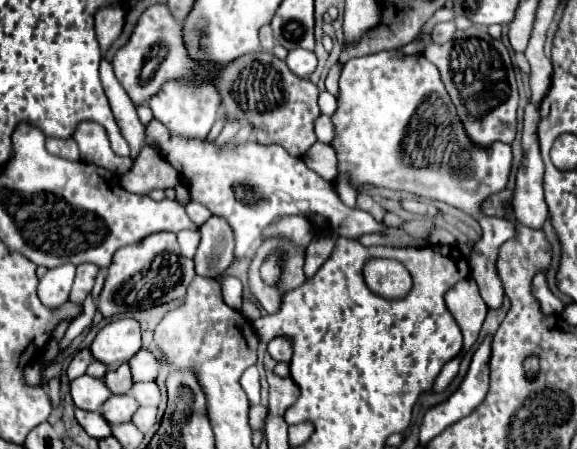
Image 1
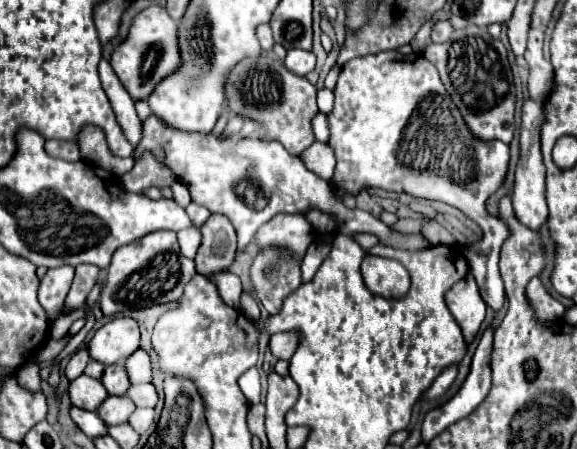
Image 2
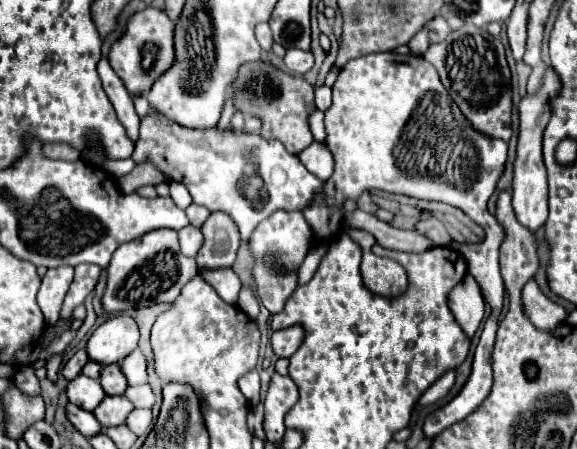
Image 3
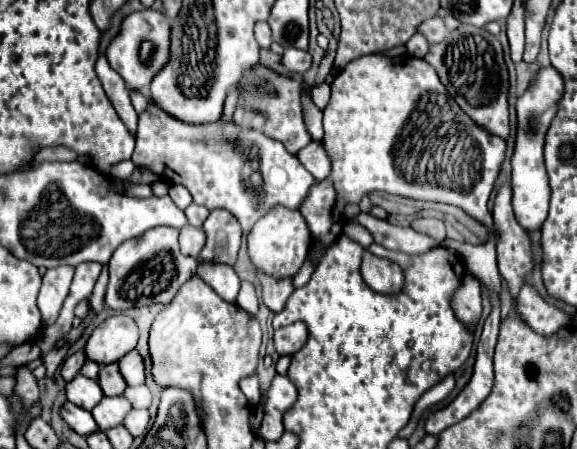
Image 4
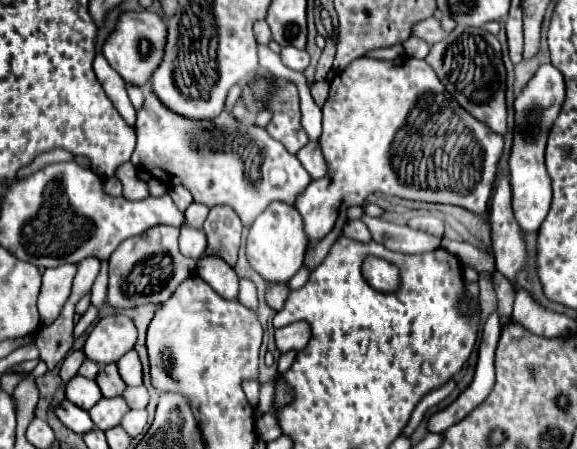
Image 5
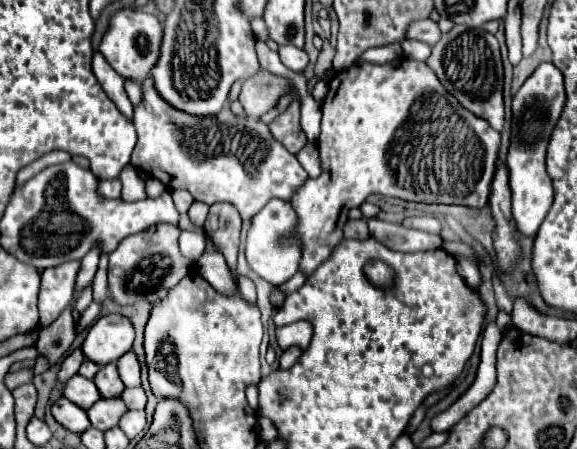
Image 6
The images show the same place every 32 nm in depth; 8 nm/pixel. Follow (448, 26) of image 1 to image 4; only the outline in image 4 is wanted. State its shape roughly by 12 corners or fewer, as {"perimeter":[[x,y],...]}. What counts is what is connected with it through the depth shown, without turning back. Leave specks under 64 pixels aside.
{"perimeter":[[440,16],[426,20],[418,32],[436,44],[446,38],[444,20]]}

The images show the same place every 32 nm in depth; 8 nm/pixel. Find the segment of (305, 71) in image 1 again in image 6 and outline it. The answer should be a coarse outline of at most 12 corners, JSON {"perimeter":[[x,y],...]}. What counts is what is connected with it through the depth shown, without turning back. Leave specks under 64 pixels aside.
{"perimeter":[[280,46],[282,64],[304,72],[308,54],[296,46]]}

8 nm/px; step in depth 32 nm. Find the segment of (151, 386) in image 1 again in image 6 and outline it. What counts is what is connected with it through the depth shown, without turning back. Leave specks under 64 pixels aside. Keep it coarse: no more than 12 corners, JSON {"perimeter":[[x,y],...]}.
{"perimeter":[[142,386],[126,388],[120,398],[130,410],[144,410]]}

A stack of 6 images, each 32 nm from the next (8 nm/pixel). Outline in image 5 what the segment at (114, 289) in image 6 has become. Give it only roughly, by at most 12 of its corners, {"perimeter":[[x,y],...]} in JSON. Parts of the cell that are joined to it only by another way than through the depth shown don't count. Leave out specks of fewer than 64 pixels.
{"perimeter":[[159,225],[110,256],[112,308],[160,304],[196,262]]}

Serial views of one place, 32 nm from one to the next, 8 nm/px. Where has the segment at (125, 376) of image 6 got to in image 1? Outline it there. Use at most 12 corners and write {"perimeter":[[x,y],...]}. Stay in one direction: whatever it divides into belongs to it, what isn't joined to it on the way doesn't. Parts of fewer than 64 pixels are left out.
{"perimeter":[[142,348],[130,362],[134,382],[156,380],[160,360]]}

